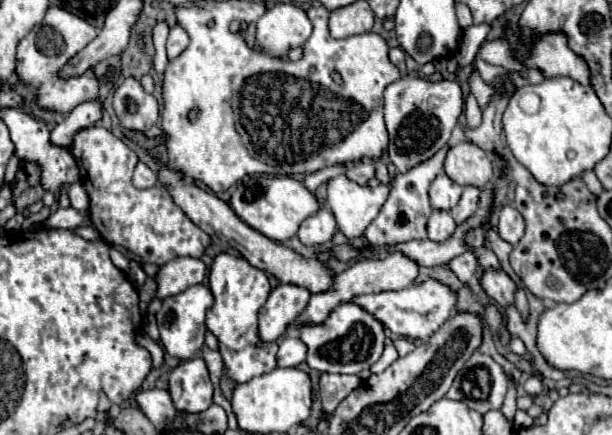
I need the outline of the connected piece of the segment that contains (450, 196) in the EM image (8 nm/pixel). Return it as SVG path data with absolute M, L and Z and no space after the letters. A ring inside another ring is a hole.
M441 173L441 175L435 177L435 181L431 183L431 189L429 189L431 207L449 211L451 207L457 205L461 193L463 193L463 187L455 181L451 181L445 173Z

